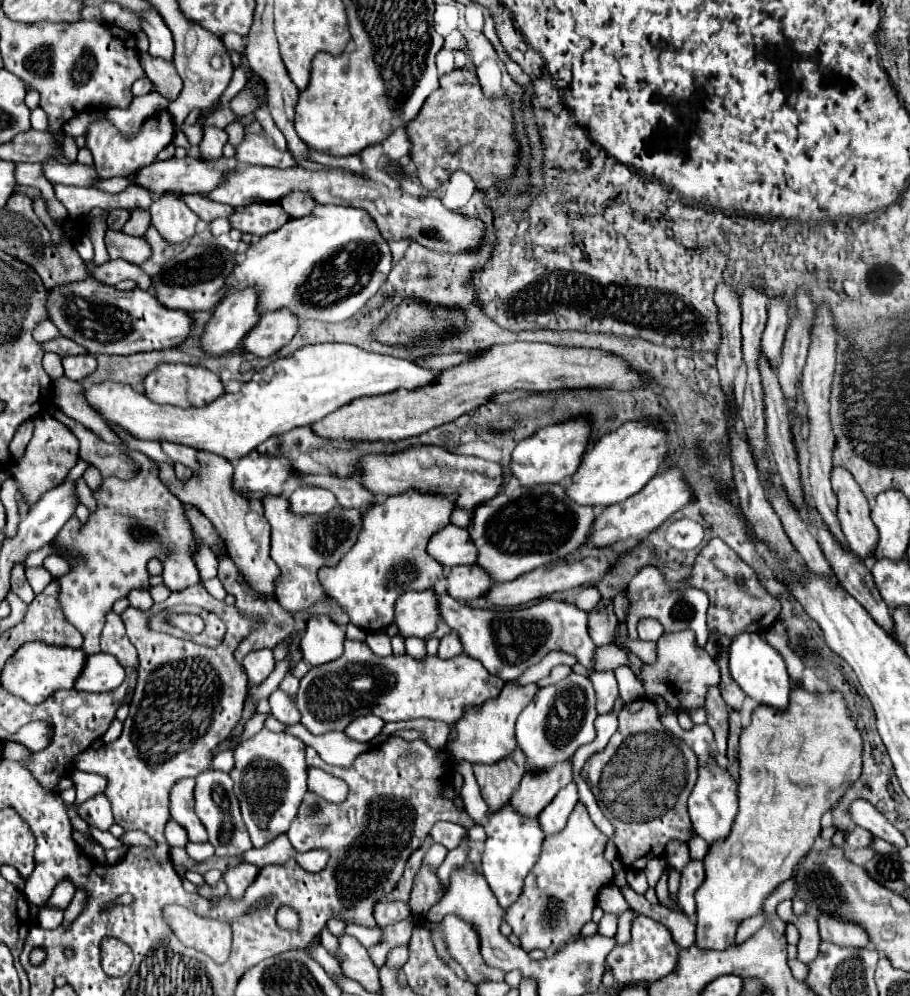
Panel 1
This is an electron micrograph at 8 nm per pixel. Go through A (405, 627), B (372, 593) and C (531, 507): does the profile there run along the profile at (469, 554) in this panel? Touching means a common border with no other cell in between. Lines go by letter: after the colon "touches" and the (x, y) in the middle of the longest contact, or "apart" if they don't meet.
A: apart
B: touches (430, 553)
C: touches (473, 544)

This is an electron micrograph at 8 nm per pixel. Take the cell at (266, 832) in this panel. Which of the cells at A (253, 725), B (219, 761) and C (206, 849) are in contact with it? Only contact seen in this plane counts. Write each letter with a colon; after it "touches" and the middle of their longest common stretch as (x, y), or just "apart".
A: touches (253, 735)
B: touches (232, 760)
C: apart

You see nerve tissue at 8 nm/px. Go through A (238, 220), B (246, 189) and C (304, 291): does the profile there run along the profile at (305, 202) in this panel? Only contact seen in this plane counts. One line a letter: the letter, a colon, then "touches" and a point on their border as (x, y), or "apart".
A: touches (283, 210)
B: touches (299, 191)
C: touches (305, 215)

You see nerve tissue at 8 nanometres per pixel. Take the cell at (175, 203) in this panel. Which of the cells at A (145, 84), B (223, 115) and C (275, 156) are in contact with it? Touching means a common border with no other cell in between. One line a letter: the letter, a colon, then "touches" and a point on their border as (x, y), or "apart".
A: apart
B: apart
C: apart

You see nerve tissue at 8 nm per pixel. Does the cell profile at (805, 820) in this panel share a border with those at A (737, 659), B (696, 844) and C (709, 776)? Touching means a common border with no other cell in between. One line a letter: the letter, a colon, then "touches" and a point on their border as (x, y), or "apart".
A: touches (778, 708)
B: touches (706, 854)
C: touches (733, 819)

